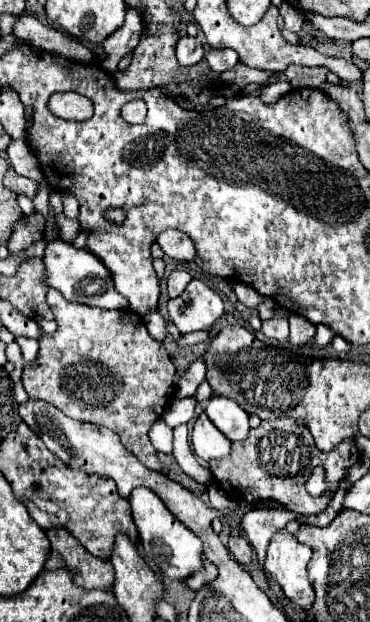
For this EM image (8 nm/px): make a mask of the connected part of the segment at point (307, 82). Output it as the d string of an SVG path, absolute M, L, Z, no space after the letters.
M288 65L288 69L282 71L288 79L290 85L294 87L318 87L320 83L326 81L328 69L324 67L298 67L298 65Z

